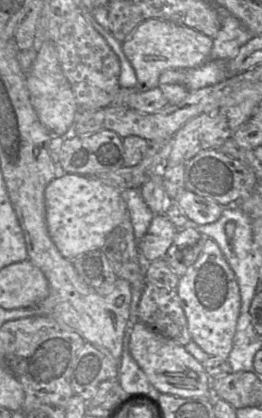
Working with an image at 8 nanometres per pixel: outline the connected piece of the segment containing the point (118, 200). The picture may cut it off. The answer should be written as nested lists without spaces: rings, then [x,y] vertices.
[[[58,163],[56,166],[57,177],[47,185],[44,193],[46,224],[52,241],[61,255],[68,260],[73,260],[89,251],[100,251],[108,234],[122,222],[127,214],[127,206],[121,190],[92,177],[67,173]]]

